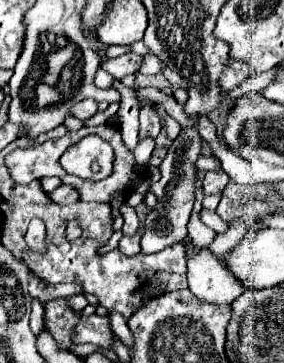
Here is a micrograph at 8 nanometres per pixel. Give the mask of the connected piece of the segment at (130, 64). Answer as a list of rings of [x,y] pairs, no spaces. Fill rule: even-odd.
[[[127,52],[127,54],[117,56],[117,58],[101,60],[101,68],[119,80],[127,74],[137,74],[139,66],[141,66],[141,56],[137,56],[135,52]]]

